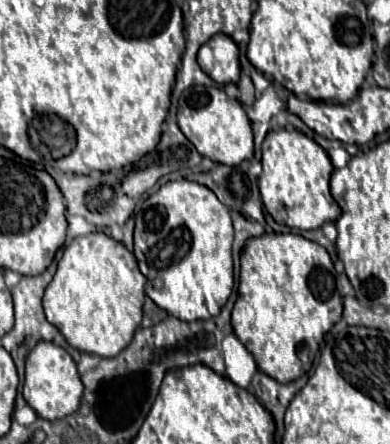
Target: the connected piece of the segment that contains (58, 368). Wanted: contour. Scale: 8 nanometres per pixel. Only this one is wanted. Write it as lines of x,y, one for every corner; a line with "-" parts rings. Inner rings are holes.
39,342
27,356
23,398
45,420
65,418
73,414
81,404
83,384
73,358
53,342

